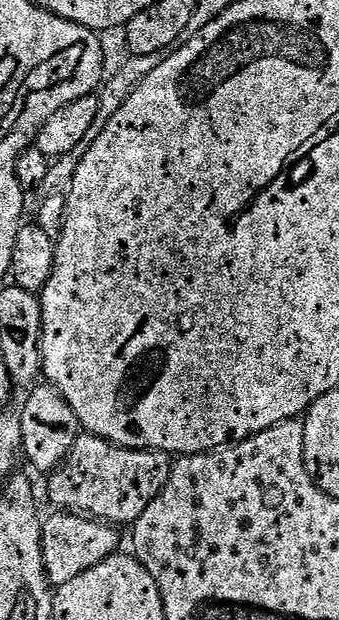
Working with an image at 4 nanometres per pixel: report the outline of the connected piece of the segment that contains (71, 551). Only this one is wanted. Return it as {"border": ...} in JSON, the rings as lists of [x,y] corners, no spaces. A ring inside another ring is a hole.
{"border":[[[52,512],[43,519],[44,535],[42,536],[42,552],[44,553],[44,571],[48,573],[48,581],[53,587],[74,580],[82,572],[102,564],[111,554],[121,549],[117,527],[89,518],[83,514],[71,512]]]}

